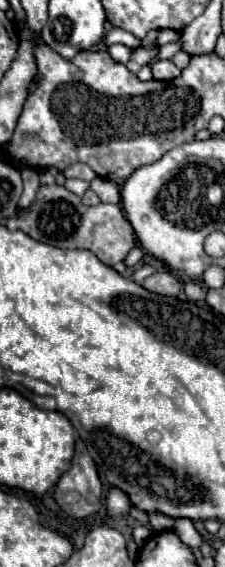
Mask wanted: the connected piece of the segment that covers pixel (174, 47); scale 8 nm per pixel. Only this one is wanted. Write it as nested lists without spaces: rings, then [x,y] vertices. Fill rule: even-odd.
[[[178,32],[179,38],[176,42],[172,42],[160,47],[159,54],[148,64],[152,67],[156,62],[162,59],[171,59],[179,50],[181,50],[181,32]]]

